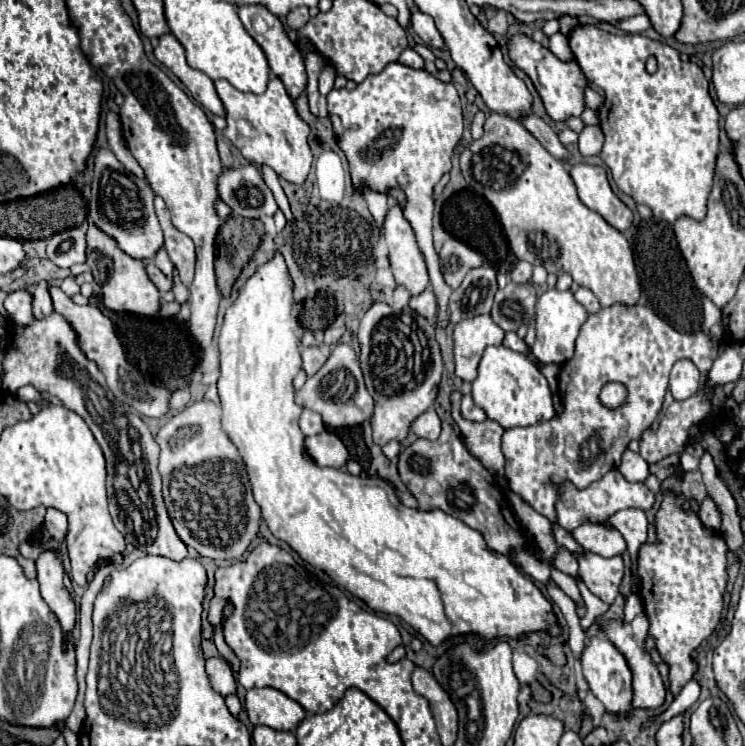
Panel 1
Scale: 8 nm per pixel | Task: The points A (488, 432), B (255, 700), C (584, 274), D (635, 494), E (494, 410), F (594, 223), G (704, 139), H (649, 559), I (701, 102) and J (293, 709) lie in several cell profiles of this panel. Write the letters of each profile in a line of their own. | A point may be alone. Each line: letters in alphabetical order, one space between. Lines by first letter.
A
B J
C F
D
E
G I
H

